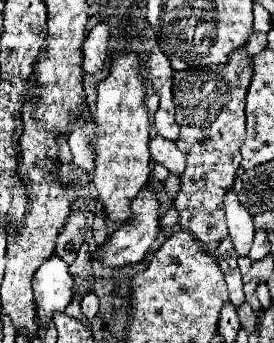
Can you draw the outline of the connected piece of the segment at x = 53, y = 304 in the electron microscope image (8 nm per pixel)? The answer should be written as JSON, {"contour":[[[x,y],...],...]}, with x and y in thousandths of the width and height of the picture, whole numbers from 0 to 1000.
{"contour":[[[208,738],[172,749],[120,808],[120,854],[150,948],[172,948],[172,930],[186,930],[201,907],[237,907],[266,866],[266,837],[274,813],[252,796],[252,773]]]}

